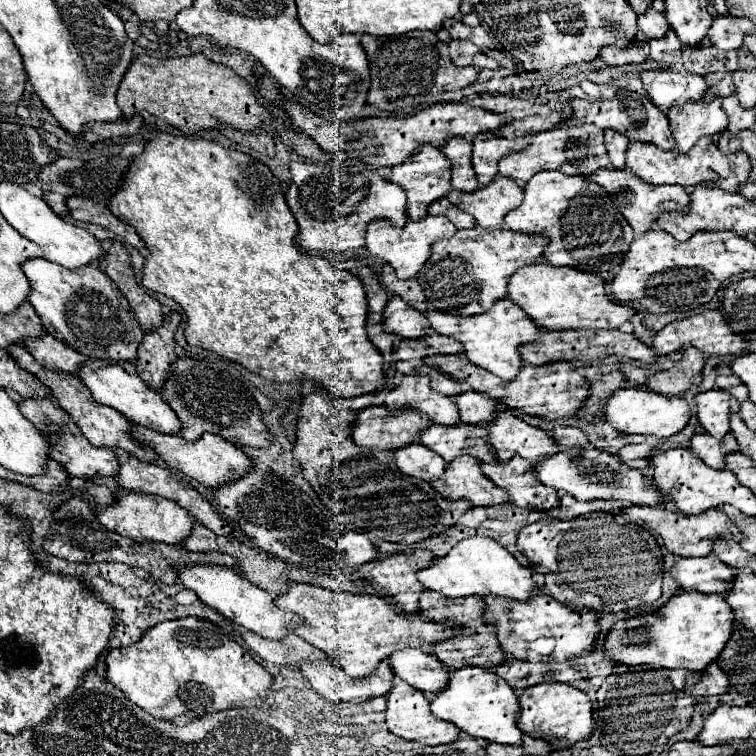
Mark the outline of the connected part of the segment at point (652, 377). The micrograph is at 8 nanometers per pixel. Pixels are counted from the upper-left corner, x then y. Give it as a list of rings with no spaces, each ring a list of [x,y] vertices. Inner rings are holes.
[[[685,347],[681,351],[683,359],[679,359],[671,369],[659,371],[659,373],[645,373],[641,369],[635,369],[627,363],[619,367],[619,371],[629,377],[629,385],[639,385],[645,389],[651,389],[661,395],[681,395],[691,385],[697,385],[701,381],[701,369],[705,365],[705,355],[697,351],[695,347]]]

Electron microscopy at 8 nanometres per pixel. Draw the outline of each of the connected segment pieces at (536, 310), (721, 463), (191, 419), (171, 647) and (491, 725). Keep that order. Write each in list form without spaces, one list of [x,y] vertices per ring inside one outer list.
[[[531,263],[519,267],[507,283],[507,295],[545,329],[617,329],[635,315],[635,309],[607,297],[603,279],[573,267],[553,267],[549,263]]]
[[[731,431],[725,435],[725,439],[715,439],[709,433],[695,433],[689,443],[691,443],[689,449],[695,455],[699,455],[713,469],[723,469],[725,467],[725,455],[729,451],[739,451],[737,441],[735,441]]]
[[[195,349],[193,357],[183,355],[171,363],[165,385],[161,389],[161,397],[181,419],[181,437],[185,437],[187,441],[195,441],[209,431],[221,435],[237,447],[271,445],[273,437],[263,425],[259,405],[243,383],[237,367],[237,363],[205,349]]]
[[[183,617],[179,621],[163,621],[151,627],[133,645],[111,649],[107,655],[107,681],[119,687],[135,705],[139,705],[149,715],[173,721],[175,717],[185,713],[203,717],[233,707],[257,707],[265,701],[273,677],[229,633],[221,631],[221,627],[205,619]]]
[[[463,665],[449,673],[449,683],[445,689],[433,695],[431,713],[439,719],[455,723],[459,729],[467,731],[471,737],[481,737],[493,743],[521,745],[521,729],[515,723],[515,713],[519,711],[519,701],[515,691],[505,679],[501,679],[491,669]]]

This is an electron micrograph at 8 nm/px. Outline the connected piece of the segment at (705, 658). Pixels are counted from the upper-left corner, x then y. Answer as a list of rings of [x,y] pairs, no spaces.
[[[679,591],[661,609],[649,615],[633,615],[619,619],[607,633],[603,655],[619,667],[667,667],[703,671],[705,665],[717,659],[721,647],[733,631],[733,613],[723,595],[703,595],[699,591]]]

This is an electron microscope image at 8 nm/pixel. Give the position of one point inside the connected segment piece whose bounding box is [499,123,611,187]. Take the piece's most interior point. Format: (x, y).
(578, 150)

